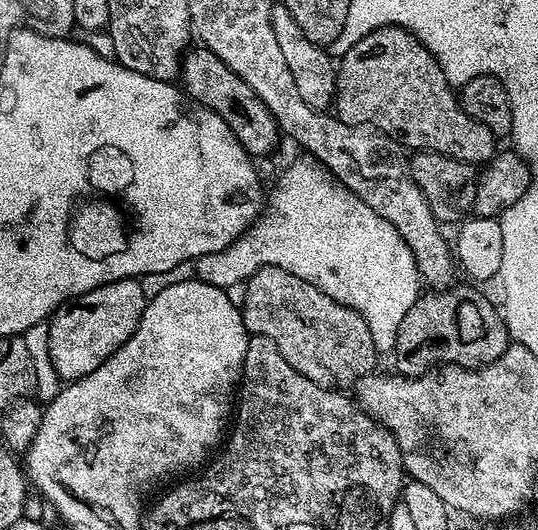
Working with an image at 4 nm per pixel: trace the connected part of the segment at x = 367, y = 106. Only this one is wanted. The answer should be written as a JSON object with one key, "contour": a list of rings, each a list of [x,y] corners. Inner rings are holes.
{"contour":[[[405,28],[374,30],[366,34],[362,42],[354,42],[354,46],[350,46],[350,50],[346,50],[346,54],[339,57],[334,115],[343,124],[371,126],[376,131],[391,136],[405,149],[437,152],[452,160],[459,160],[461,164],[483,166],[498,151],[498,138],[490,130],[486,130],[482,122],[474,122],[474,118],[464,113],[457,93],[450,87],[436,59]]]}

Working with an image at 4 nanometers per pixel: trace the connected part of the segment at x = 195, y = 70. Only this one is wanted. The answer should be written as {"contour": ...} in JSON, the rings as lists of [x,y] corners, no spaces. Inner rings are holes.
{"contour":[[[196,46],[185,52],[180,61],[178,80],[184,95],[218,114],[218,118],[222,118],[222,122],[234,130],[234,138],[238,138],[249,157],[257,158],[274,151],[276,143],[282,140],[282,133],[276,127],[276,119],[274,114],[270,114],[266,102],[262,102],[262,98],[258,98],[258,94],[254,94],[254,90],[250,90],[250,86],[246,86],[246,82],[242,82],[234,70],[230,70],[230,66],[226,66],[226,62],[222,62],[222,58],[208,48]]]}

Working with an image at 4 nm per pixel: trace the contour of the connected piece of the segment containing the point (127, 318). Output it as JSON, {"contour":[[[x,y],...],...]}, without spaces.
{"contour":[[[121,278],[89,288],[81,296],[72,297],[68,303],[56,309],[47,321],[48,353],[50,354],[50,362],[54,366],[56,375],[64,382],[68,382],[68,380],[79,382],[87,380],[93,374],[99,373],[119,353],[120,347],[127,342],[130,334],[136,332],[137,326],[144,319],[145,307],[146,298],[142,294],[142,286],[139,279]]]}

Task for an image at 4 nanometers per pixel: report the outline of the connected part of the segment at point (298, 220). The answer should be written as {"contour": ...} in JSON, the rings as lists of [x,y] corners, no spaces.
{"contour":[[[300,154],[300,157],[281,174],[276,180],[276,189],[270,192],[270,203],[265,207],[262,218],[258,218],[251,223],[248,229],[239,236],[234,242],[225,244],[222,250],[217,252],[205,252],[194,261],[196,265],[195,279],[201,284],[209,284],[218,290],[226,290],[235,284],[244,284],[249,278],[258,271],[259,268],[281,268],[290,274],[294,274],[298,278],[302,278],[306,282],[310,282],[310,286],[314,286],[318,290],[322,290],[322,294],[326,294],[330,298],[334,298],[342,306],[346,306],[350,310],[354,310],[366,322],[366,326],[370,326],[370,338],[374,338],[374,346],[377,353],[391,353],[396,346],[398,338],[398,326],[402,326],[402,318],[406,318],[406,313],[410,310],[410,306],[414,306],[414,302],[422,295],[422,281],[416,270],[416,263],[412,257],[412,251],[406,246],[406,242],[398,234],[398,230],[394,230],[394,226],[390,226],[390,222],[386,222],[386,218],[382,218],[370,206],[366,206],[366,202],[362,202],[362,198],[358,198],[344,184],[341,184],[320,161],[307,154]]]}

